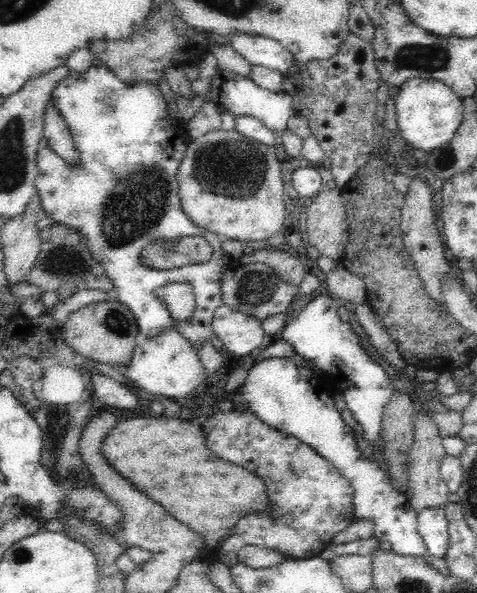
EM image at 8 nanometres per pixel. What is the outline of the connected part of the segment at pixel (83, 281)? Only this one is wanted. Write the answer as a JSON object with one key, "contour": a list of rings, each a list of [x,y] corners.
{"contour":[[[53,224],[43,228],[41,236],[40,251],[33,267],[25,275],[25,281],[43,292],[55,292],[58,299],[53,309],[60,301],[67,300],[80,290],[102,290],[113,293],[114,286],[105,268],[92,256],[85,238],[81,237],[77,230],[71,230],[61,224]]]}

